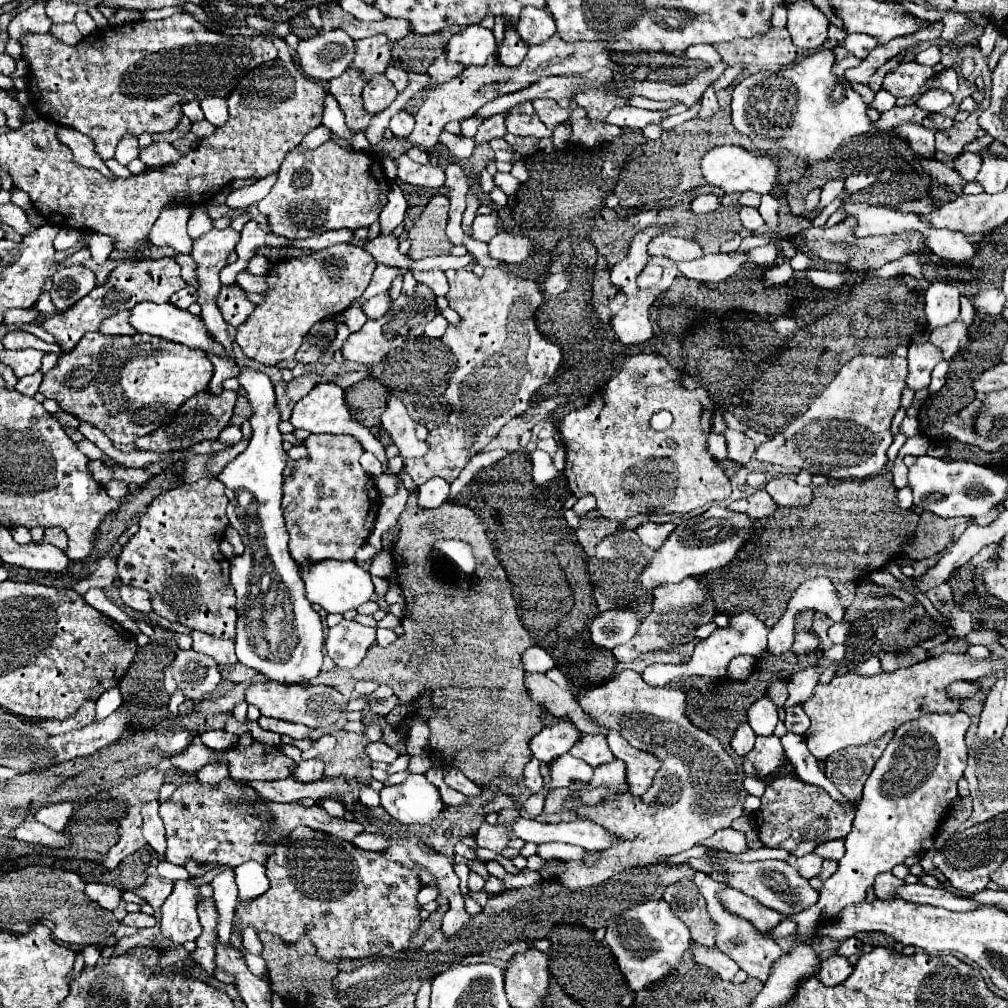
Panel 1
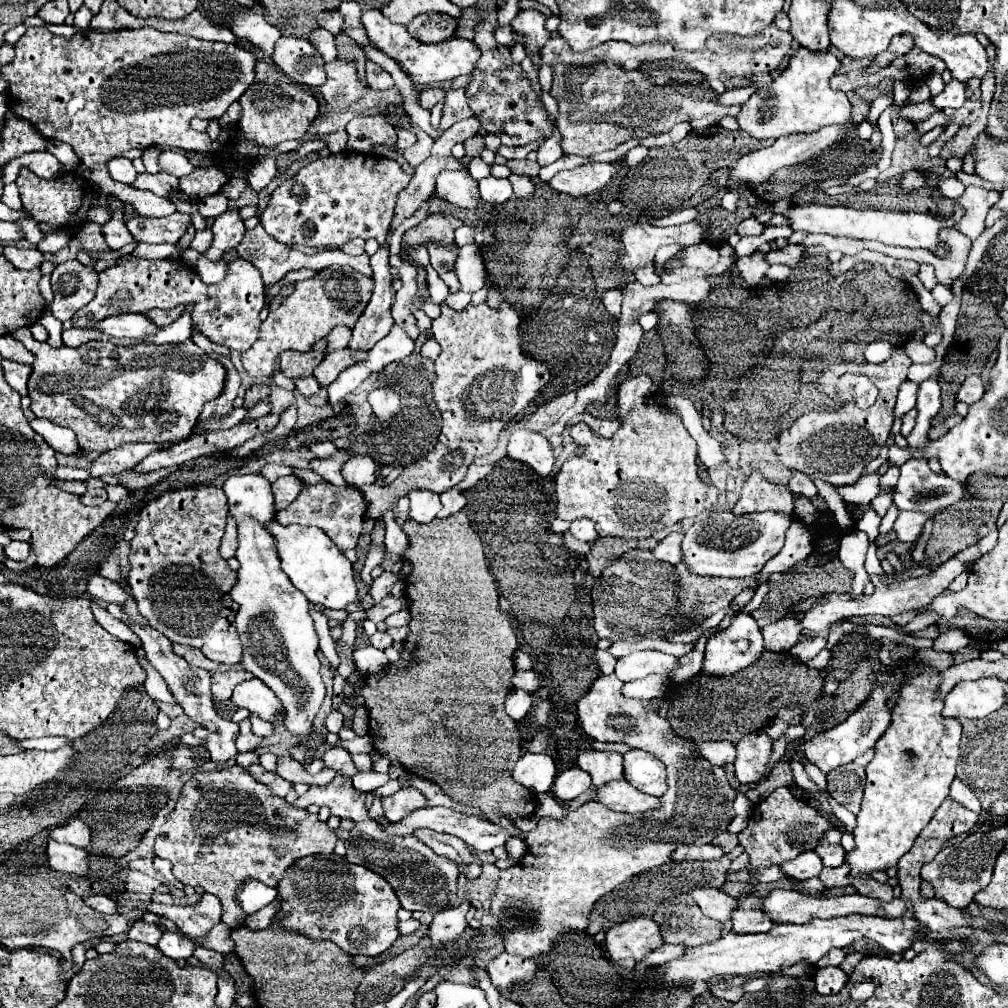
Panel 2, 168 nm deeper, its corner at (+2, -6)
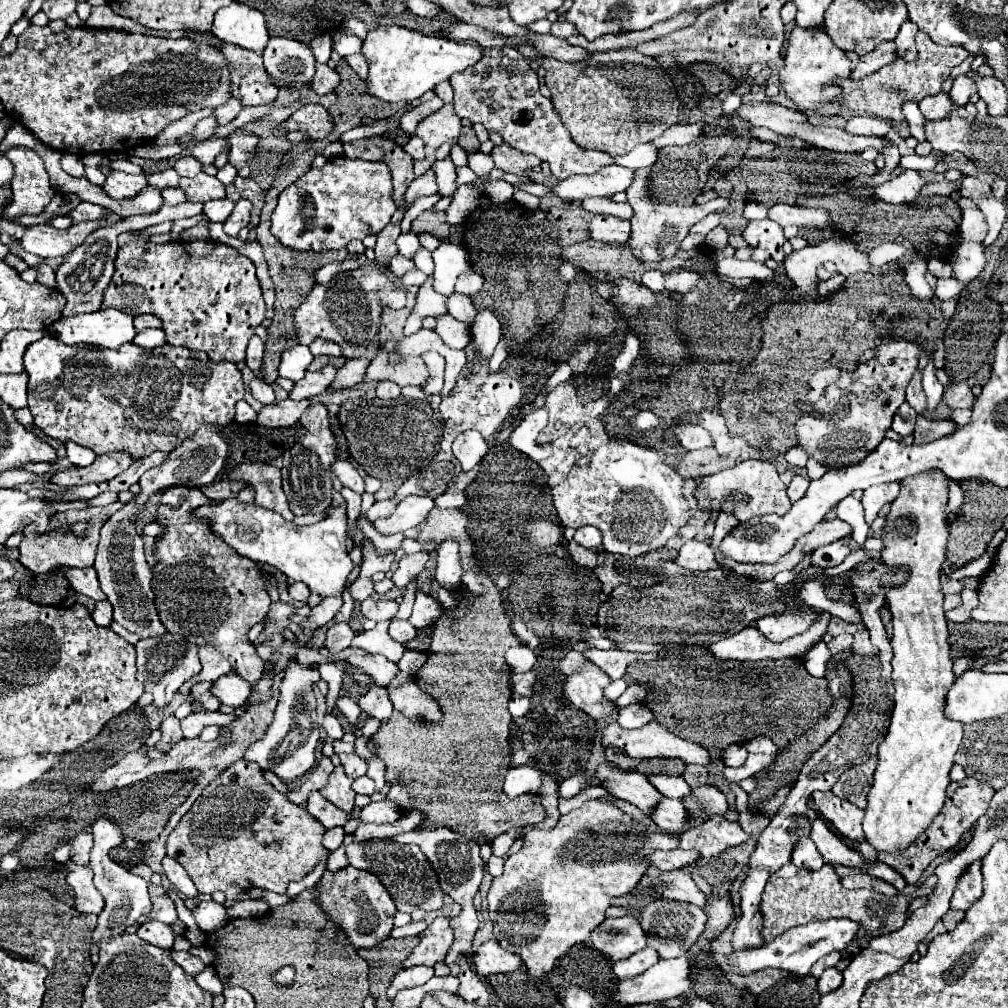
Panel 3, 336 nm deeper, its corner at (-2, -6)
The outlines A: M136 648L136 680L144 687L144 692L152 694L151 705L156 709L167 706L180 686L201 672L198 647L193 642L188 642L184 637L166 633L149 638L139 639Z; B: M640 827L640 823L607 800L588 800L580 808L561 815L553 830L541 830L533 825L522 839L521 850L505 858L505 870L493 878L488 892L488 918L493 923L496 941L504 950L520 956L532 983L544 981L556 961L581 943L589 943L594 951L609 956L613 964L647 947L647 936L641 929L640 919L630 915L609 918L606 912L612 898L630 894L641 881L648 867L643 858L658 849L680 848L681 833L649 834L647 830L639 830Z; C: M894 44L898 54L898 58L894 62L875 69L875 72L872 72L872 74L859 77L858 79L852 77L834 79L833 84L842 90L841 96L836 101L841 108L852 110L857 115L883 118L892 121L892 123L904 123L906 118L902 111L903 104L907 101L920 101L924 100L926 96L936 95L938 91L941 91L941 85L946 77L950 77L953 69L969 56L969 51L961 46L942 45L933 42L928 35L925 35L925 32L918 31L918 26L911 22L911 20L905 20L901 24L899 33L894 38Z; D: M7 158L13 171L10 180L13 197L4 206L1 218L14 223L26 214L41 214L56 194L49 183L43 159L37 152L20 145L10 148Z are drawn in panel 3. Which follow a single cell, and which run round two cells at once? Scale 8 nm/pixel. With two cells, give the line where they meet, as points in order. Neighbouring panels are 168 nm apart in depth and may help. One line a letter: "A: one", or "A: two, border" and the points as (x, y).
A: one
B: two, border (605, 916), (589, 933), (589, 942)
C: two, border (918, 31), (915, 37), (916, 58), (908, 60), (900, 56), (898, 57)
D: one

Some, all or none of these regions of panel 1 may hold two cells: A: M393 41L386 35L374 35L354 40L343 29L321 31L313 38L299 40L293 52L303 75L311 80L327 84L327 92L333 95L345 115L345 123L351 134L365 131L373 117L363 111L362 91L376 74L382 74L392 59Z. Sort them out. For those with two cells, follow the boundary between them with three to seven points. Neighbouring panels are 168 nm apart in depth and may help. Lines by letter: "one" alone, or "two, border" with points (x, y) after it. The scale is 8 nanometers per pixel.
A: two, border (354, 40), (353, 57), (350, 63), (341, 73), (325, 82)

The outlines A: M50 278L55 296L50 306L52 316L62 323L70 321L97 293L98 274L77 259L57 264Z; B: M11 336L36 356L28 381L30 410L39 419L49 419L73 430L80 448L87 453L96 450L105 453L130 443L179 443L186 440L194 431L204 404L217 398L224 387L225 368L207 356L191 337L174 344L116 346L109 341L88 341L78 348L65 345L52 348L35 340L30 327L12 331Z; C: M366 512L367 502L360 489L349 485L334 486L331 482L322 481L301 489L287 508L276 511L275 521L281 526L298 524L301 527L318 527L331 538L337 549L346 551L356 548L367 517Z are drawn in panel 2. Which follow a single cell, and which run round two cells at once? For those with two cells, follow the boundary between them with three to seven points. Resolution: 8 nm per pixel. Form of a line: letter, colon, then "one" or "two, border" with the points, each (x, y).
A: one
B: one
C: one

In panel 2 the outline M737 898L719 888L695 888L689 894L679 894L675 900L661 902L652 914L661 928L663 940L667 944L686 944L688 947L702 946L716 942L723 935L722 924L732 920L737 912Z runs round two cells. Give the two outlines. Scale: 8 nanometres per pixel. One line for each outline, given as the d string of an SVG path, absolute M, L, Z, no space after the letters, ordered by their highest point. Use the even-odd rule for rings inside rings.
M695 888L689 894L703 915L718 921L718 923L729 922L737 912L737 898L719 890L719 888Z
M679 894L675 900L662 901L652 917L659 924L663 940L667 944L682 943L688 947L696 947L716 942L723 935L722 924L704 916L690 894Z

